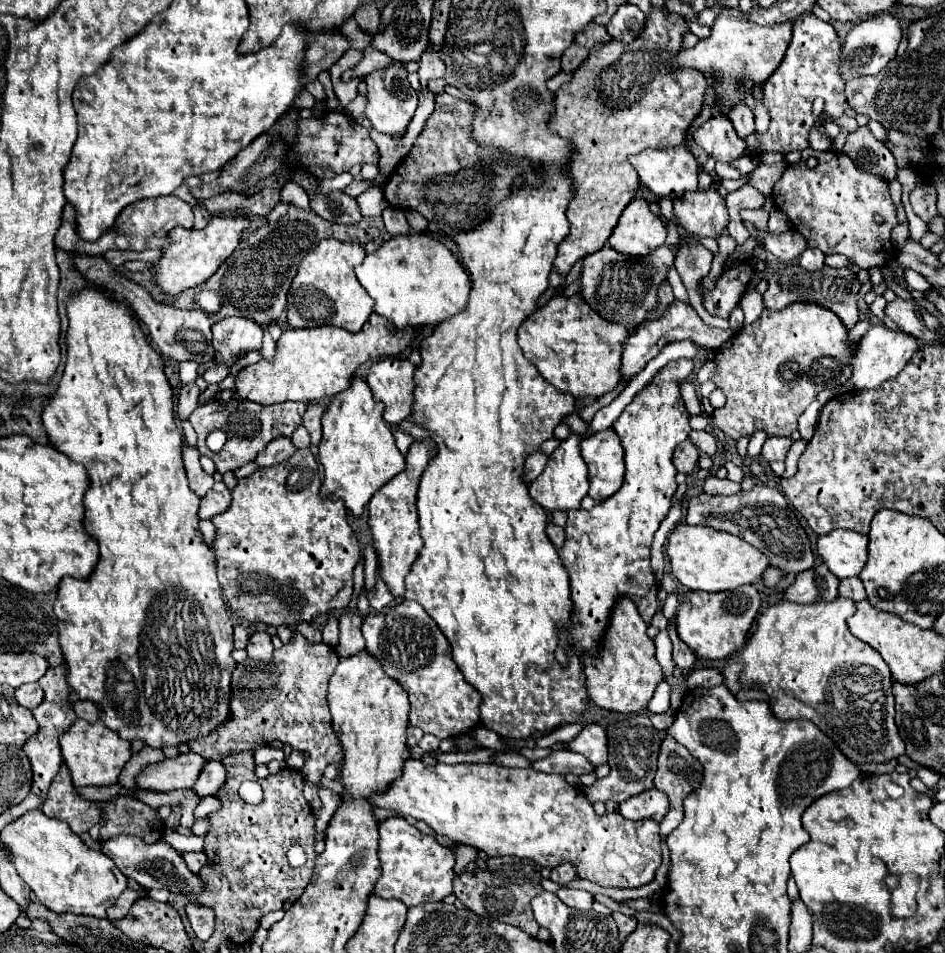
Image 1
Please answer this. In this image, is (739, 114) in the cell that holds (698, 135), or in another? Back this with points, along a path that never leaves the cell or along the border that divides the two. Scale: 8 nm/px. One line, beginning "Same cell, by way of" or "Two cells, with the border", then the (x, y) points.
Two cells, with the border (727, 110), (729, 120), (731, 120), (732, 125), (735, 127), (736, 133), (741, 138), (745, 139)

